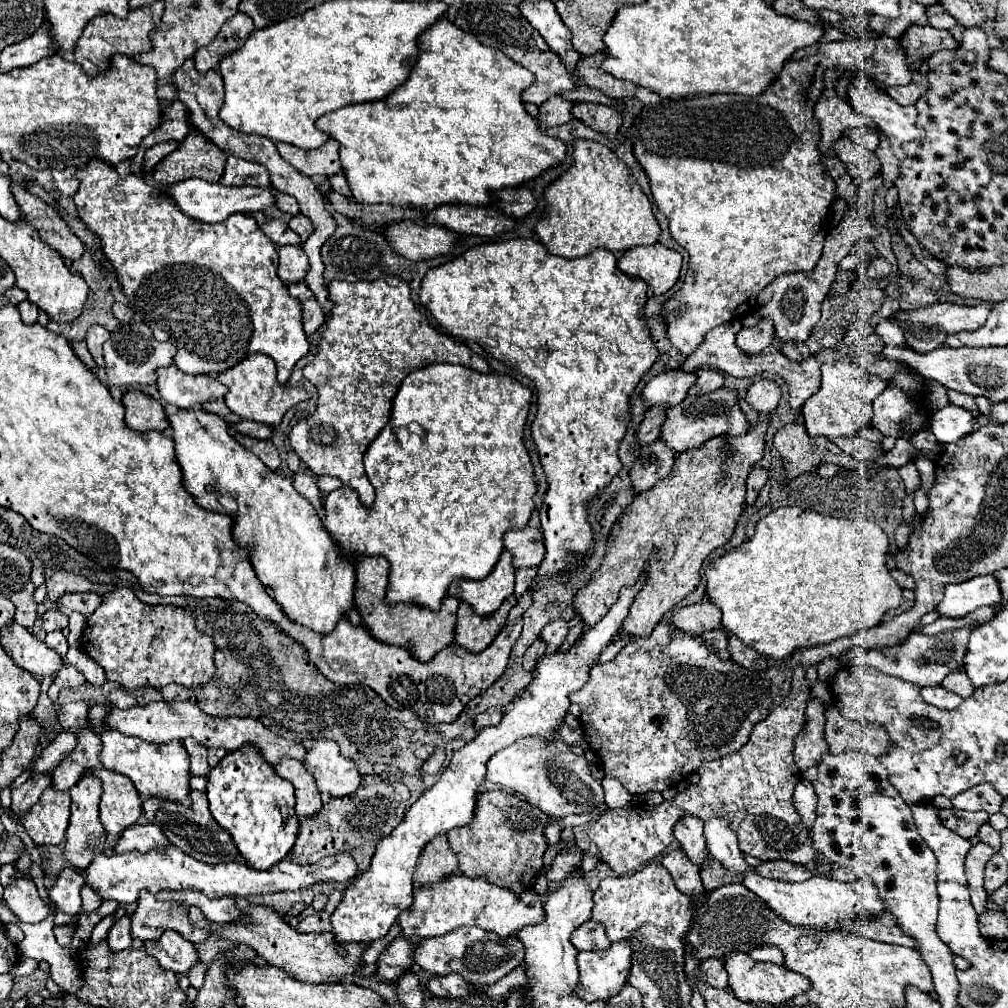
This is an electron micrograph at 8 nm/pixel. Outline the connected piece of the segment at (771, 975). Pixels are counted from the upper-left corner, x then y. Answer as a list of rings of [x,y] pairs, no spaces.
[[[742,951],[728,953],[724,957],[724,967],[728,971],[730,991],[742,1001],[754,1001],[754,1003],[764,1001],[764,1003],[774,1003],[776,1005],[776,1003],[782,1003],[782,1001],[790,1001],[798,993],[804,993],[804,991],[810,989],[810,981],[806,977],[802,977],[800,973],[786,971],[784,967],[778,967],[774,963],[756,963]]]

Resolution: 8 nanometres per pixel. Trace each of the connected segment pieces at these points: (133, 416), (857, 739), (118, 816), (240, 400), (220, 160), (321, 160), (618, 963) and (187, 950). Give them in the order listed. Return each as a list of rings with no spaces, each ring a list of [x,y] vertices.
[[[130,389],[122,395],[122,403],[126,407],[126,425],[130,429],[134,429],[134,431],[168,429],[170,423],[164,413],[164,407],[150,395],[144,395],[138,389]]]
[[[836,703],[826,707],[826,741],[830,753],[842,753],[846,749],[864,749],[872,755],[884,755],[890,751],[890,735],[870,721],[846,721],[840,715]]]
[[[102,765],[94,769],[94,775],[102,781],[100,823],[104,825],[112,847],[122,829],[134,825],[142,815],[142,801],[134,783],[128,777],[108,771]]]
[[[254,353],[250,357],[246,357],[246,361],[242,361],[240,365],[234,365],[226,371],[222,371],[218,375],[218,381],[224,383],[230,391],[226,393],[226,405],[240,415],[242,419],[250,419],[250,421],[258,421],[258,423],[266,423],[276,427],[284,413],[294,407],[300,401],[310,399],[310,395],[298,387],[288,387],[288,385],[278,385],[276,379],[276,365],[270,357],[266,357],[264,353]]]
[[[194,131],[178,145],[174,153],[164,157],[156,165],[152,177],[162,187],[192,177],[218,183],[224,173],[224,163],[226,163],[226,153],[218,149],[212,141],[208,141],[204,135]]]
[[[328,139],[322,147],[306,151],[300,147],[294,147],[290,143],[276,143],[278,153],[284,161],[294,165],[298,171],[306,173],[308,177],[332,177],[342,171],[340,159],[338,159],[338,141]]]
[[[628,941],[612,943],[604,951],[580,951],[576,955],[580,985],[574,987],[574,995],[586,1003],[616,995],[626,983],[630,953]]]
[[[166,931],[162,933],[162,937],[158,939],[158,947],[153,947],[155,941],[143,942],[143,949],[147,953],[152,953],[160,965],[168,971],[174,971],[174,973],[188,973],[196,961],[198,961],[198,951],[196,951],[196,945],[186,941],[180,933],[174,933],[174,931]]]

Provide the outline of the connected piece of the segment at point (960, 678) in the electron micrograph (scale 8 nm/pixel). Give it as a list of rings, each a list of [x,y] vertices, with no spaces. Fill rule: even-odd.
[[[964,671],[948,673],[942,681],[942,687],[960,695],[960,697],[970,697],[970,693],[974,693],[974,685],[970,685],[970,679],[966,677]]]

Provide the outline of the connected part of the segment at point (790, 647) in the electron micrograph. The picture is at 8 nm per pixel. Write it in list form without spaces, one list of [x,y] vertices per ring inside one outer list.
[[[780,507],[780,509],[772,511],[770,515],[766,515],[762,521],[758,521],[756,533],[754,533],[752,539],[744,541],[740,547],[732,549],[732,551],[728,551],[724,557],[718,557],[716,561],[712,561],[712,565],[708,567],[708,597],[714,605],[718,605],[722,609],[722,627],[728,633],[734,633],[744,645],[756,649],[758,653],[762,653],[766,657],[784,659],[786,655],[790,655],[796,649],[826,645],[826,643],[832,643],[840,637],[854,635],[858,631],[870,629],[870,627],[880,623],[882,615],[888,609],[898,607],[902,603],[902,589],[892,579],[892,575],[886,567],[888,547],[890,547],[890,543],[888,543],[886,533],[874,521],[868,521],[868,519],[840,519],[840,517],[830,517],[830,515],[822,515],[822,513],[816,513],[816,511],[802,511],[800,507]]]

